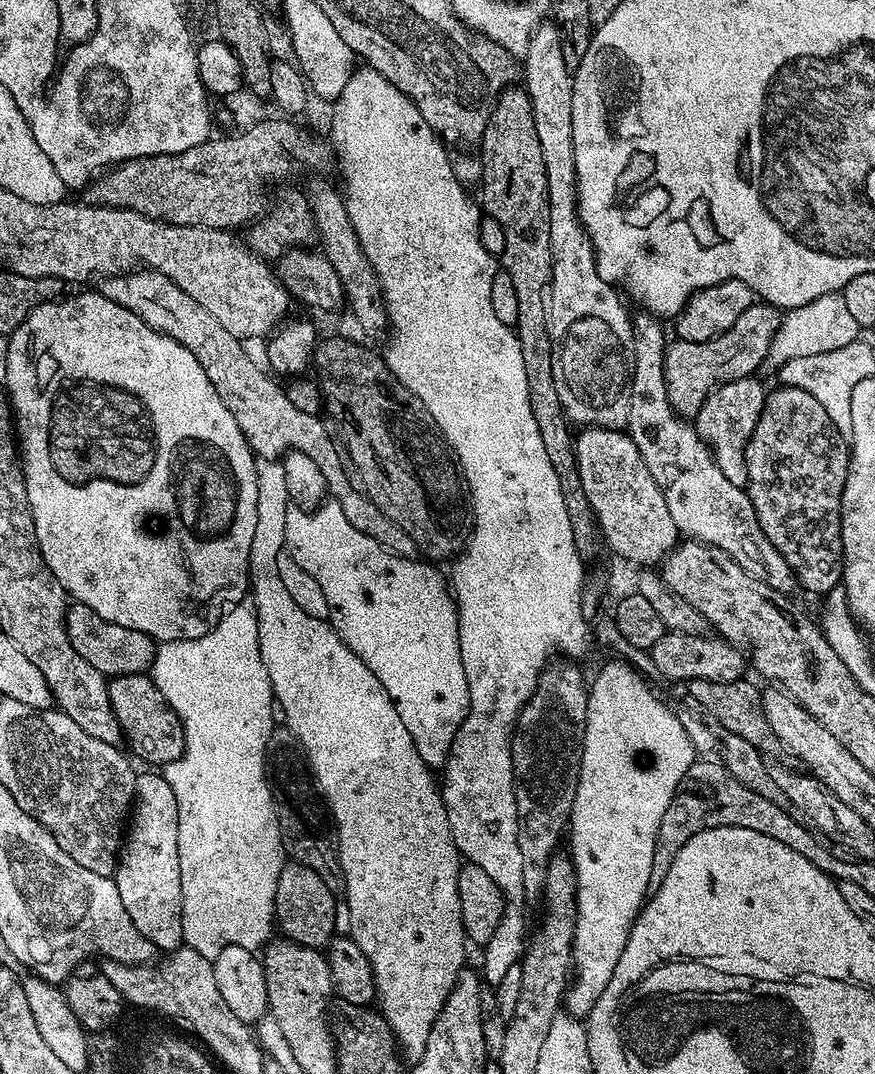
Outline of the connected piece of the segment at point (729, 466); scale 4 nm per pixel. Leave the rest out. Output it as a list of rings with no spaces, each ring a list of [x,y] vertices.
[[[750,375],[729,384],[721,384],[709,394],[700,413],[694,418],[696,433],[708,443],[708,449],[718,462],[718,468],[739,488],[744,488],[748,482],[746,446],[750,442],[750,434],[754,434],[754,426],[758,426],[766,395],[766,388],[756,379],[755,375]]]

